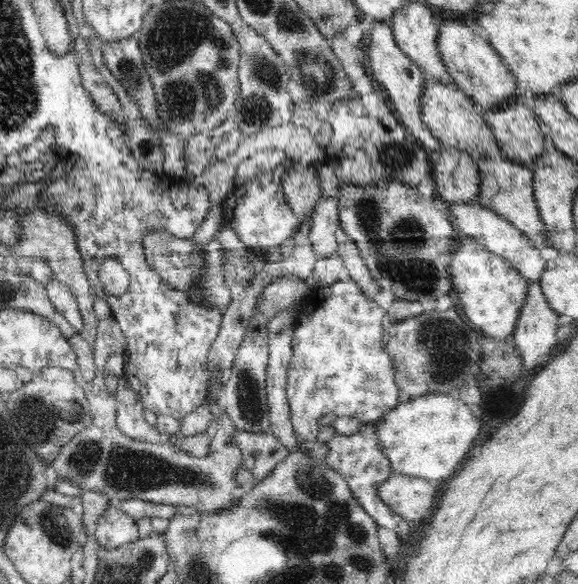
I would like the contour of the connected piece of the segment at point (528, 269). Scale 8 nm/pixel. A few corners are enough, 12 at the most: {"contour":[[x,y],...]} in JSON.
{"contour":[[479,202],[444,204],[453,227],[531,284],[547,261],[526,234]]}

